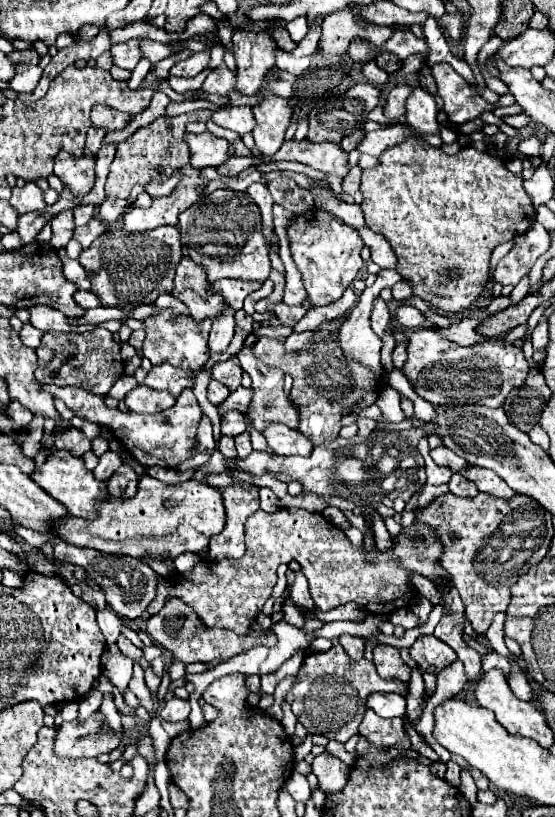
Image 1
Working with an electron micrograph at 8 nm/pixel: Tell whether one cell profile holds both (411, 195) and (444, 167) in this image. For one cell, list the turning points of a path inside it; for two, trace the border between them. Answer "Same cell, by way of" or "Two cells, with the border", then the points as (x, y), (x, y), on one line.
Same cell, by way of (414, 191), (438, 172)

